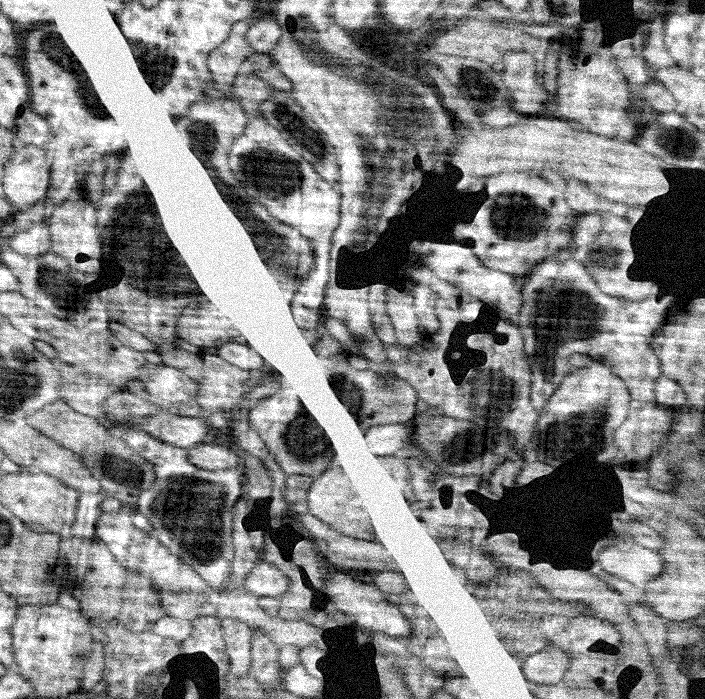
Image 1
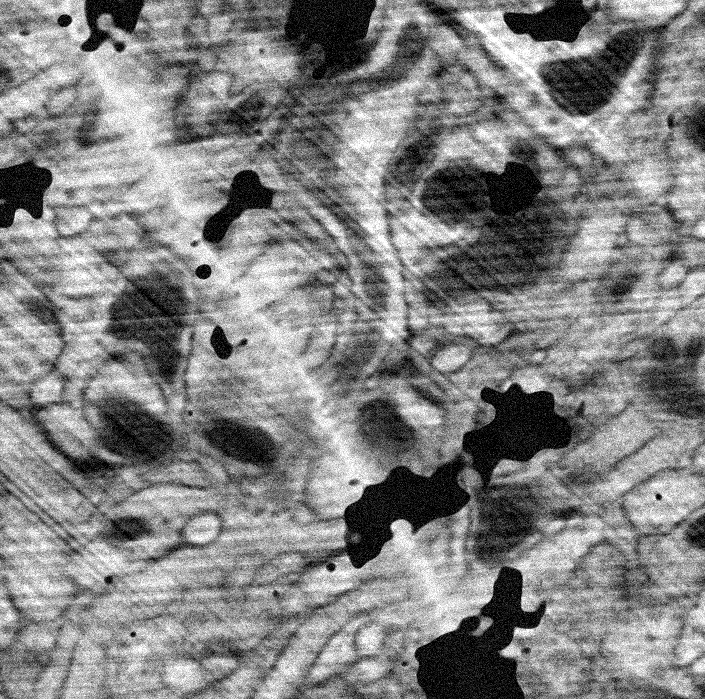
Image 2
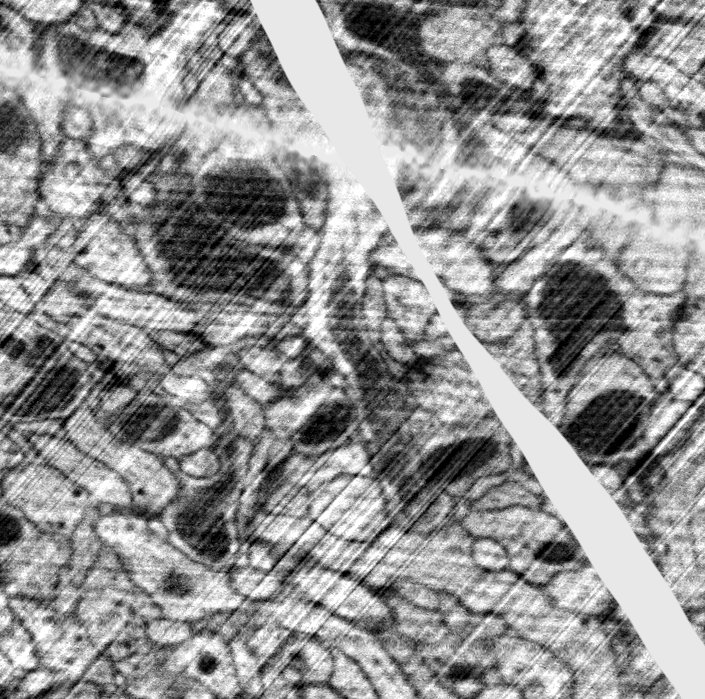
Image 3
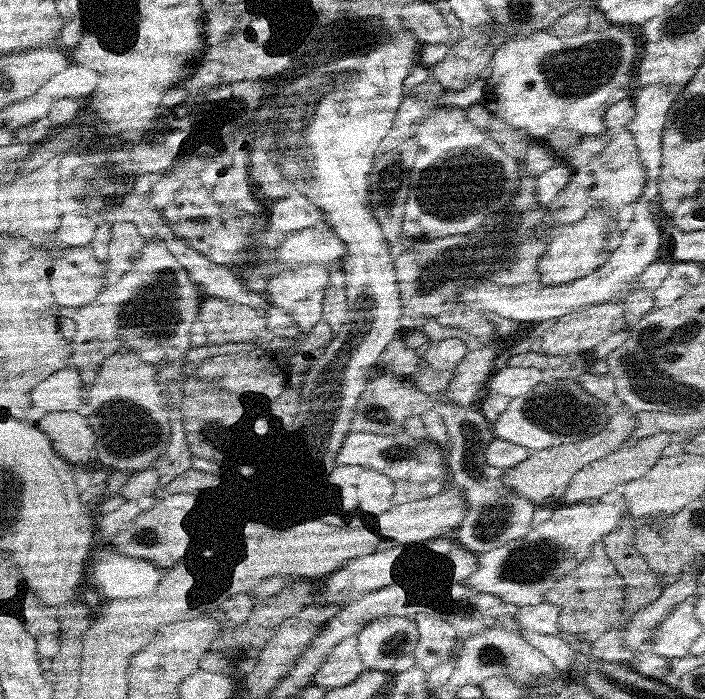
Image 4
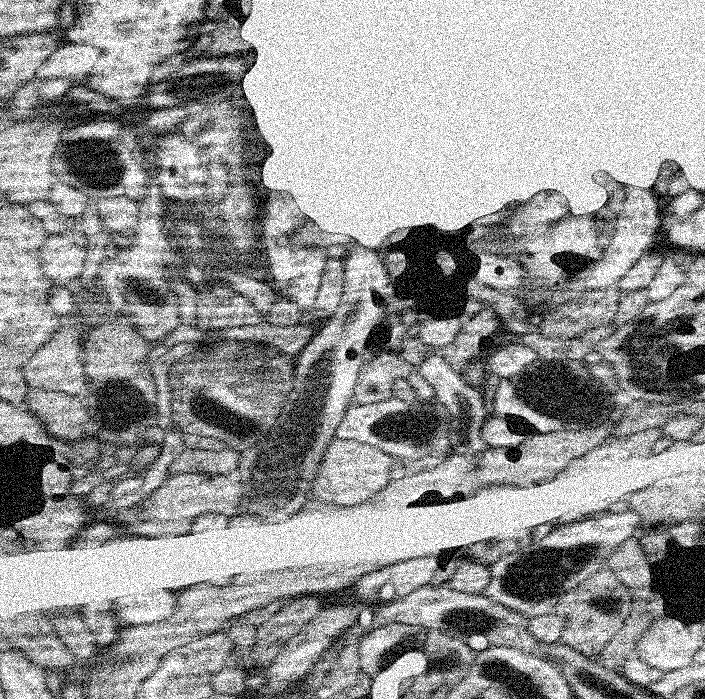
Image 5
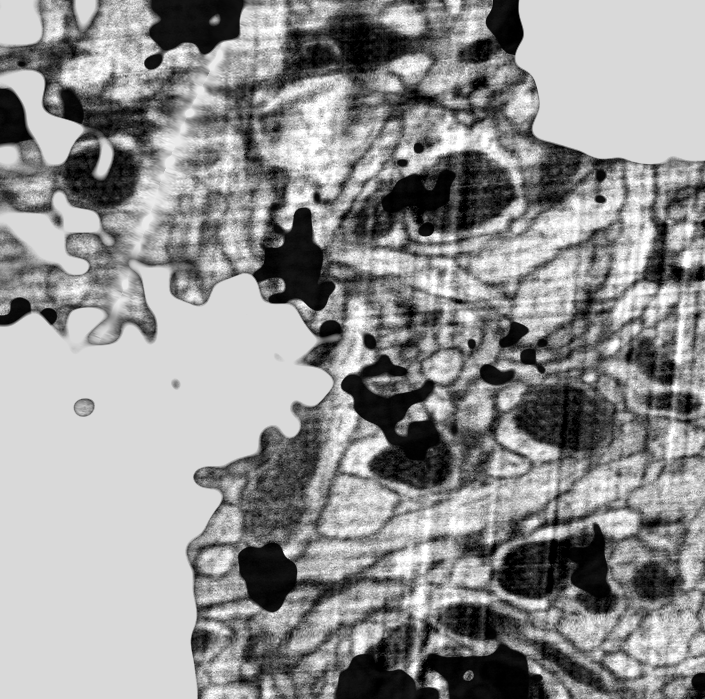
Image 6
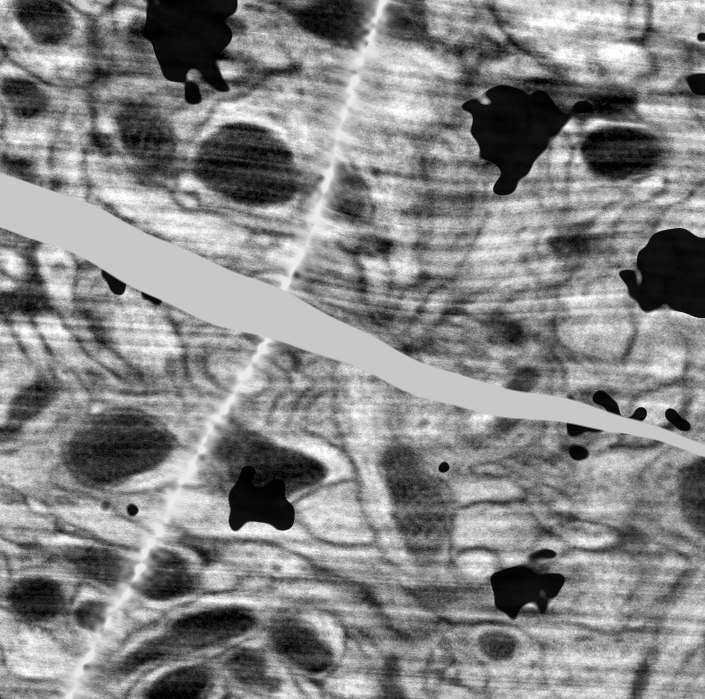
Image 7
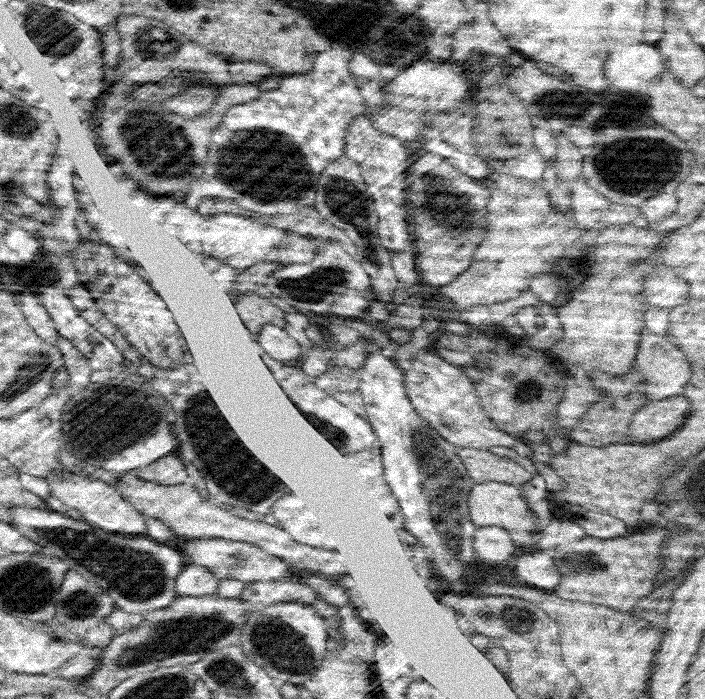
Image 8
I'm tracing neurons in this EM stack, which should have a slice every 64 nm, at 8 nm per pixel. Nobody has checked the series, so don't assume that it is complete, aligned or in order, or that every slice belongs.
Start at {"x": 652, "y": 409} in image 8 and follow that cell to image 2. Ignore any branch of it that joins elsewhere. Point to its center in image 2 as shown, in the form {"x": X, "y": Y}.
{"x": 69, "y": 432}

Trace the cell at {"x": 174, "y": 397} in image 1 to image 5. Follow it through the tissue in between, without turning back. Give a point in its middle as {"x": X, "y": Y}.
{"x": 510, "y": 359}

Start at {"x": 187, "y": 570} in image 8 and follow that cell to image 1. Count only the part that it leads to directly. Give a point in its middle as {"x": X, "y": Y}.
{"x": 265, "y": 580}

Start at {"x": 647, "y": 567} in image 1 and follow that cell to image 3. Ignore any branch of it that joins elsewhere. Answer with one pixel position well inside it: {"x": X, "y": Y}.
{"x": 590, "y": 589}

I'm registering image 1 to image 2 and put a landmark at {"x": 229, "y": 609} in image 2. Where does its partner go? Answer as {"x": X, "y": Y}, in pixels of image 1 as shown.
{"x": 489, "y": 608}

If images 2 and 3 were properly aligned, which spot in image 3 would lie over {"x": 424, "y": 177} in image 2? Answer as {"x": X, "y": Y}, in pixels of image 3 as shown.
{"x": 280, "y": 178}

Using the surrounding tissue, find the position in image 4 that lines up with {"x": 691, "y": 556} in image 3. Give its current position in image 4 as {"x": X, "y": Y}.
{"x": 47, "y": 566}

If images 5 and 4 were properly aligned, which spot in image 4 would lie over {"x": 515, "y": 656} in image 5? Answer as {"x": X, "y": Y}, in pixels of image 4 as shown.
{"x": 513, "y": 645}

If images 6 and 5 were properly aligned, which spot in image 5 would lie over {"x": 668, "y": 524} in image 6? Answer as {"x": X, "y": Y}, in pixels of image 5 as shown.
{"x": 674, "y": 526}

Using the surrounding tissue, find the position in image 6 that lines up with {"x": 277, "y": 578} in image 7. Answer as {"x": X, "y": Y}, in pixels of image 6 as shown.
{"x": 420, "y": 575}

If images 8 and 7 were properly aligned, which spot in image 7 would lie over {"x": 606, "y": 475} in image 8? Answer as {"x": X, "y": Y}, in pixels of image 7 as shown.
{"x": 603, "y": 478}

